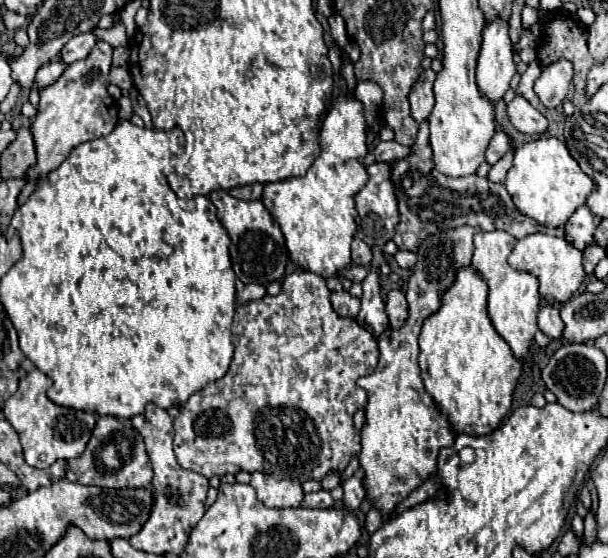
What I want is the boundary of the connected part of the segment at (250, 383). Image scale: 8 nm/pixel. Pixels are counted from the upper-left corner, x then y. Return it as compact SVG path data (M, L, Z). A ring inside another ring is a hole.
M294 271L290 275L284 277L282 281L282 293L278 293L276 297L262 297L258 301L252 301L248 305L240 305L236 307L234 313L234 321L232 321L232 345L234 345L234 357L230 363L228 373L218 379L208 383L202 391L194 393L186 405L180 407L180 415L174 419L174 453L176 459L180 463L180 467L188 469L188 471L196 471L204 477L222 477L226 473L236 475L238 471L260 471L260 473L268 473L274 475L276 479L294 479L298 483L308 481L308 479L316 479L322 481L326 475L330 473L342 473L346 469L346 465L350 463L352 457L356 457L360 453L360 431L354 427L352 423L352 415L362 409L366 405L366 391L362 387L356 385L356 381L362 375L370 375L376 369L378 363L378 343L376 339L364 329L360 327L354 319L348 317L340 317L330 303L330 289L326 287L324 277L312 273L312 271Z

